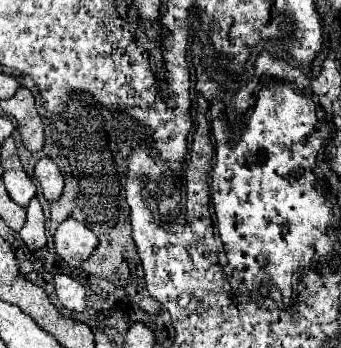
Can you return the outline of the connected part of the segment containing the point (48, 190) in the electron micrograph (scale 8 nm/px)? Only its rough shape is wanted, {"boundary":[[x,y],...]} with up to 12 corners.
{"boundary":[[43,157],[33,171],[51,203],[61,197],[63,175]]}

